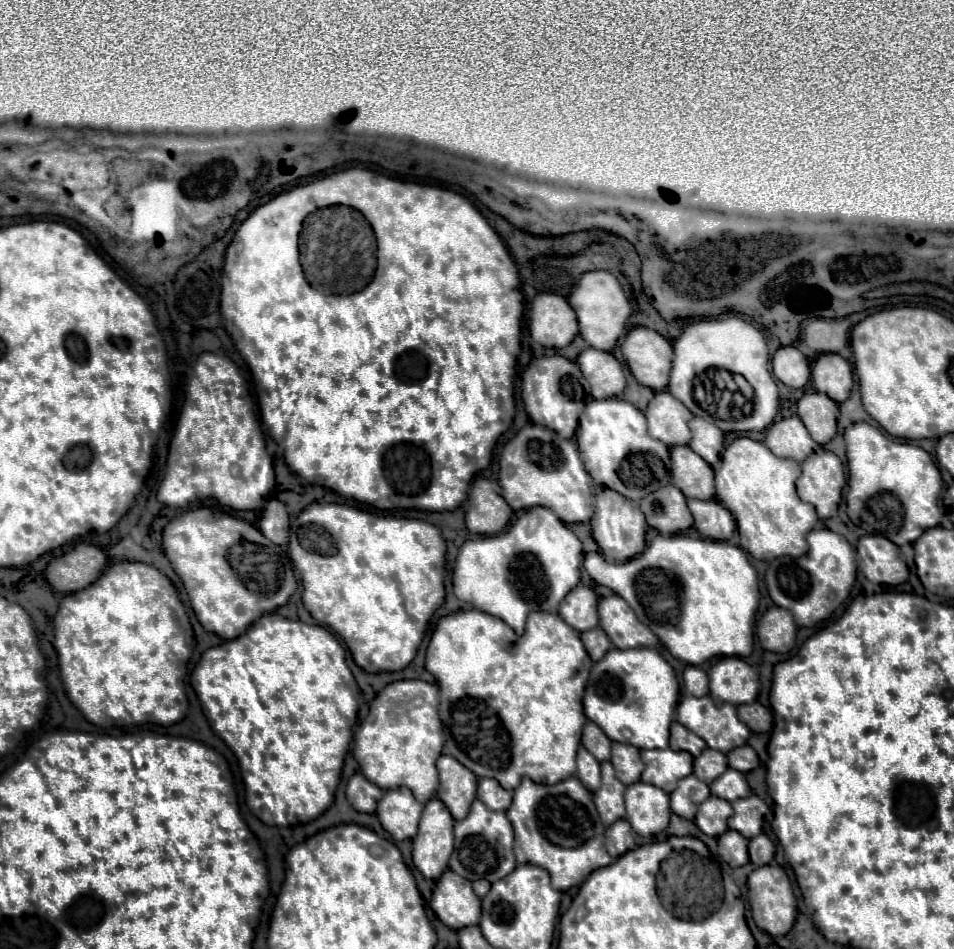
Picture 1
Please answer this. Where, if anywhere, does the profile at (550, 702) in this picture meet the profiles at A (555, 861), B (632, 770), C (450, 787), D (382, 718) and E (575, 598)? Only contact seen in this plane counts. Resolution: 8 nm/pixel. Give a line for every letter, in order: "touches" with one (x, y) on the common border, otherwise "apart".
A: touches (539, 782)
B: apart
C: touches (461, 764)
D: touches (440, 717)
E: touches (567, 624)

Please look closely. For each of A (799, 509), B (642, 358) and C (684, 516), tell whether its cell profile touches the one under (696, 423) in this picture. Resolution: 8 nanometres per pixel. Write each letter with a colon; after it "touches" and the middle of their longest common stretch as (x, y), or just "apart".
A: touches (720, 458)
B: apart
C: apart

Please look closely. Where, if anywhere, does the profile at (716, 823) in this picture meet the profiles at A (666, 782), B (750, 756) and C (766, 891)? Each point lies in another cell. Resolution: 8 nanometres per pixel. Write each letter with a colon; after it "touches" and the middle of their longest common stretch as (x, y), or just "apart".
A: apart
B: apart
C: apart

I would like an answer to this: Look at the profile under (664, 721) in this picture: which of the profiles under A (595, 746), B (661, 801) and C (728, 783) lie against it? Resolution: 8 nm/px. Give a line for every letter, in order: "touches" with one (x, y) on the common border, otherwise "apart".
A: touches (601, 729)
B: apart
C: apart

